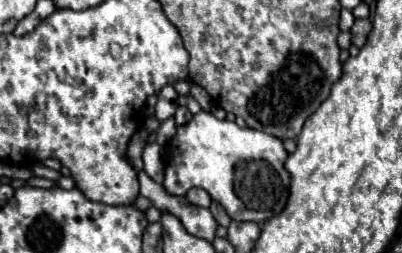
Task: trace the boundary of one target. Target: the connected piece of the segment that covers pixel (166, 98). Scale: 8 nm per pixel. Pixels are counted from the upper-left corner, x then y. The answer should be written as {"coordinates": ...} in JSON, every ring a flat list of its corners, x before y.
{"coordinates":[[164,86,160,92,158,92,158,102,156,102,156,118,160,122,164,122,166,118,174,116,178,108,178,92,172,88,172,86]]}

